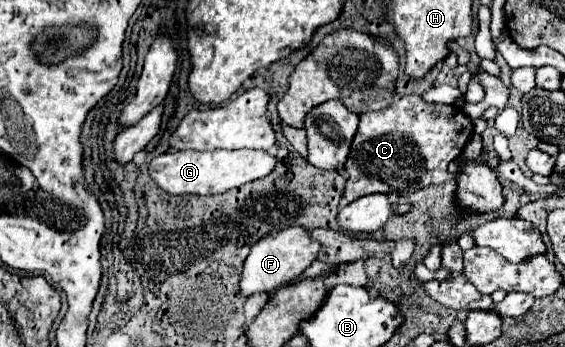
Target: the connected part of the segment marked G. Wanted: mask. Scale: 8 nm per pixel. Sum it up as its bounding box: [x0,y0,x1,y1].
[150,149,276,195]

